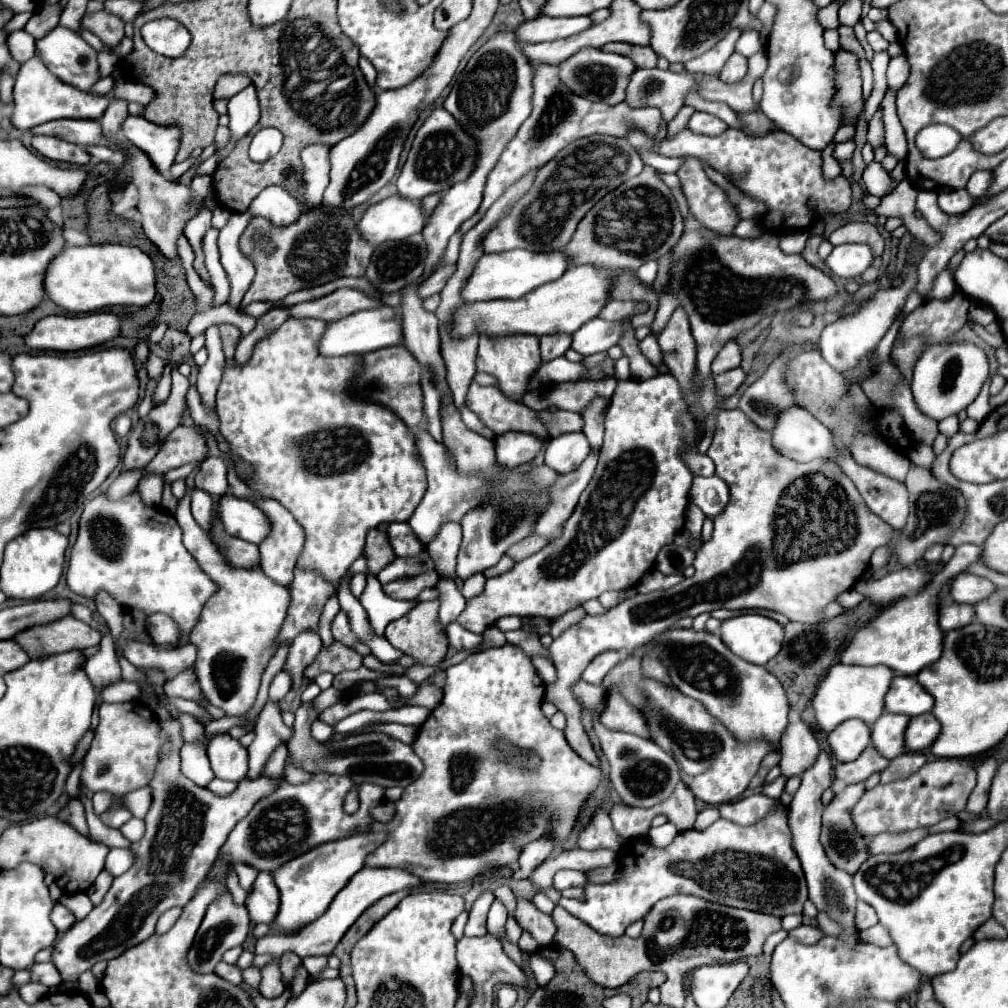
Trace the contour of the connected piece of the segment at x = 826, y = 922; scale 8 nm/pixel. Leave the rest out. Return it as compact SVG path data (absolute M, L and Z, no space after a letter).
M819 912L815 920L817 920L817 926L819 926L825 934L829 934L829 936L833 936L833 934L837 934L837 932L839 932L839 926L837 926L833 920L829 920L829 918L827 918L827 914Z

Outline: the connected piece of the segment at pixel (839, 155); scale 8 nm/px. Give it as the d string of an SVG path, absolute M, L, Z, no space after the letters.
M849 140L849 142L837 144L837 146L835 146L833 156L837 158L837 162L843 162L843 160L849 160L849 158L853 156L853 150L855 150L855 142L853 142L853 140Z

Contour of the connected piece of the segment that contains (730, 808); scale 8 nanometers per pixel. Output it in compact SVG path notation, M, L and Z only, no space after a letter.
M753 794L735 802L725 802L719 806L719 814L725 820L731 820L735 824L755 824L759 822L775 804L775 800L765 798L761 794Z

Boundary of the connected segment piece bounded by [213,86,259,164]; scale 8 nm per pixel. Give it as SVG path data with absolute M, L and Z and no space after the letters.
M247 86L229 100L229 118L231 118L229 122L231 140L224 149L214 154L213 160L217 164L231 153L235 142L241 139L241 136L245 136L259 120L259 104L253 86Z

